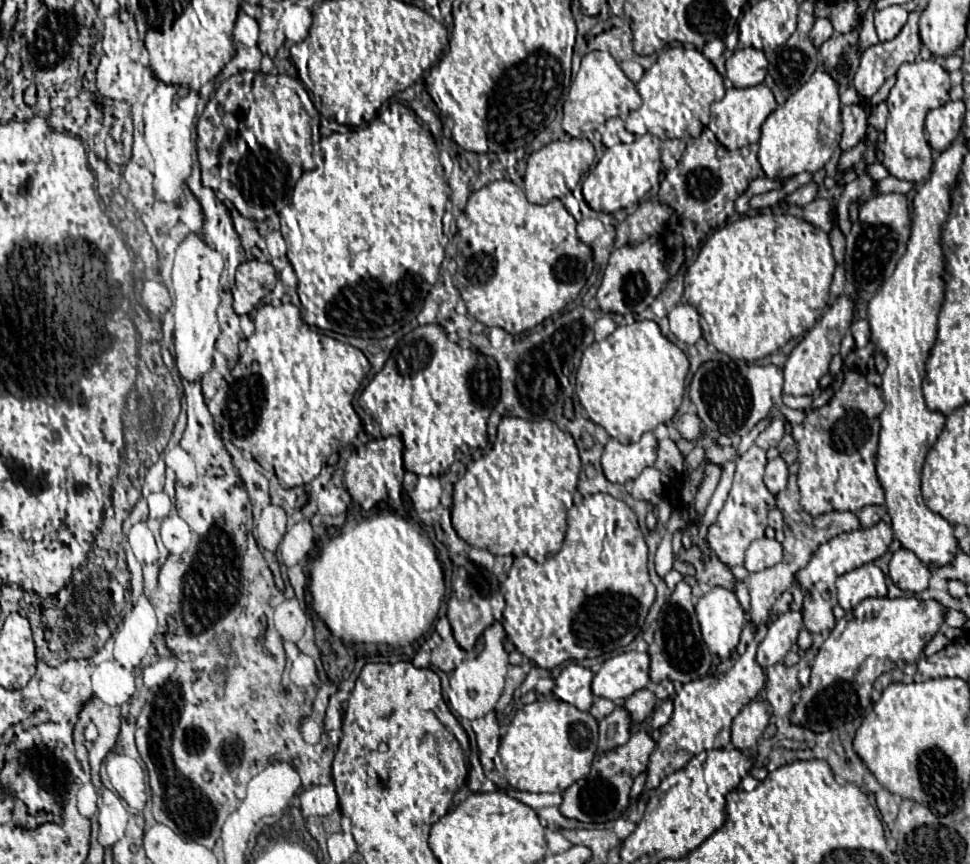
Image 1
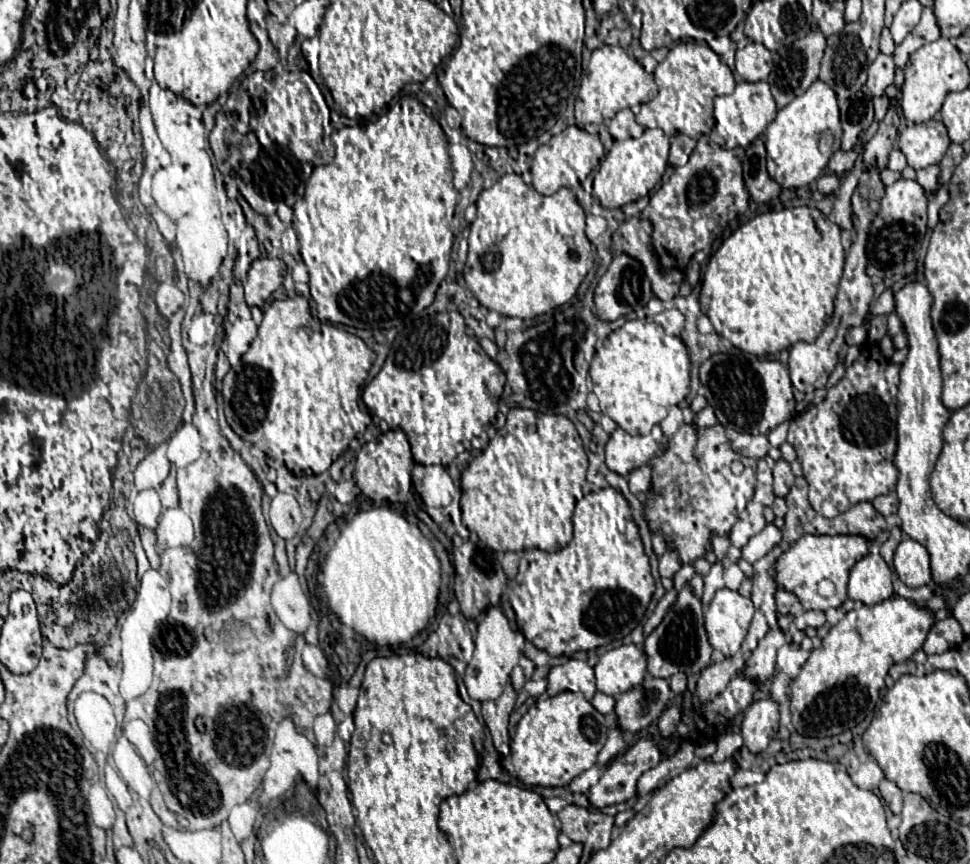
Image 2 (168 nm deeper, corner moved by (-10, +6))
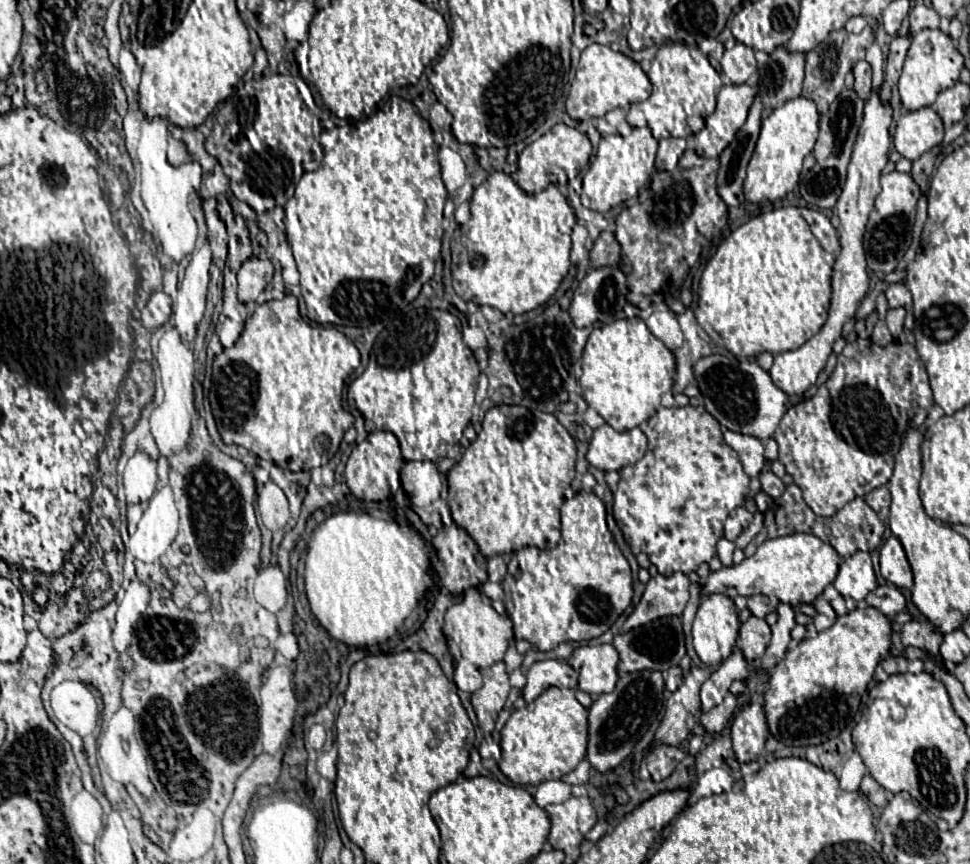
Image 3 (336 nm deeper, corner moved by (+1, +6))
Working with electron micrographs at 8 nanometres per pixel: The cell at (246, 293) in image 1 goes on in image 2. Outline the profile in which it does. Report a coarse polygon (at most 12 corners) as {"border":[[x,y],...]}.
{"border":[[256,259],[248,271],[246,303],[264,307],[282,285],[282,259]]}

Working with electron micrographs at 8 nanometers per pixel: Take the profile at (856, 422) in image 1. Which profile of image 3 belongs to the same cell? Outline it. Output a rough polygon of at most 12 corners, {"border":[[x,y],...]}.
{"border":[[849,341],[773,435],[813,513],[887,485],[929,377]]}

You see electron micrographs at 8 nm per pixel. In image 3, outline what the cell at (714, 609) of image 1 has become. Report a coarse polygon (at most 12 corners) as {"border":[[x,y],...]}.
{"border":[[705,595],[693,621],[693,647],[719,665],[737,647],[737,607]]}

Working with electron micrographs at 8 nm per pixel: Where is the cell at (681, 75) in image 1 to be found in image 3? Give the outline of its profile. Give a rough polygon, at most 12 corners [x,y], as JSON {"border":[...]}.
{"border":[[659,47],[639,107],[655,139],[703,127],[723,85],[699,48]]}

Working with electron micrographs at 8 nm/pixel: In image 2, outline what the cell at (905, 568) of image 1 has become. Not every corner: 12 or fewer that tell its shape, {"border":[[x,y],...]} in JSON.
{"border":[[904,539],[894,569],[908,587],[932,581],[928,551]]}

